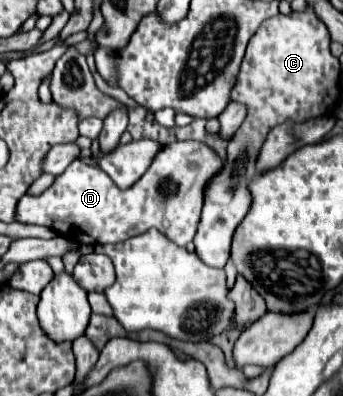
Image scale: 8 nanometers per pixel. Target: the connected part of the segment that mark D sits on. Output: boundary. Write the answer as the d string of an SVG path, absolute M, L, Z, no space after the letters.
M191 139L175 141L153 157L151 167L135 185L119 189L103 169L75 159L39 197L25 195L19 201L17 221L45 225L57 235L85 245L121 243L155 227L167 239L185 247L197 233L205 187L223 165L223 159L209 145Z

